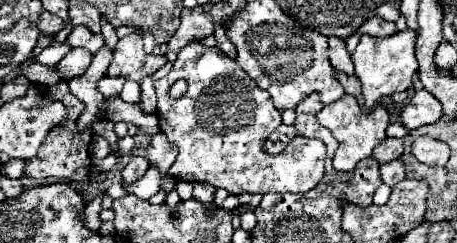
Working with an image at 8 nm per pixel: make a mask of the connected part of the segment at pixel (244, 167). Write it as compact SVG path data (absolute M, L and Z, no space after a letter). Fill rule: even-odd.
M190 43L190 45L186 45L182 51L180 51L180 55L178 55L178 59L174 61L174 67L172 67L172 71L168 73L165 77L155 81L155 91L157 96L157 109L156 115L158 115L158 121L160 121L160 131L174 143L174 145L178 145L178 159L174 161L174 165L170 167L168 173L174 179L180 179L180 181L190 181L190 183L208 183L208 185L214 185L214 187L220 187L220 189L226 189L228 193L234 193L234 195L240 195L240 193L308 193L310 189L314 189L318 183L320 183L320 179L324 177L324 159L326 159L326 145L318 139L310 138L308 143L304 143L303 146L297 146L293 151L288 153L288 151L284 151L282 155L270 155L270 153L266 153L266 149L264 149L264 141L268 139L268 135L274 131L274 129L278 129L278 125L282 125L282 119L280 119L280 111L272 105L272 99L268 97L268 93L264 93L258 85L256 85L256 81L252 81L250 77L248 77L248 73L244 73L244 69L240 69L230 57L226 57L218 47L206 47L206 45L202 45L202 43ZM178 79L184 79L186 83L188 83L188 91L182 95L179 99L173 99L170 96L170 87L178 81Z

